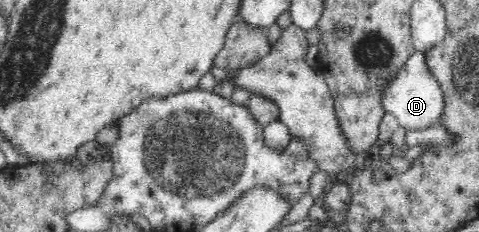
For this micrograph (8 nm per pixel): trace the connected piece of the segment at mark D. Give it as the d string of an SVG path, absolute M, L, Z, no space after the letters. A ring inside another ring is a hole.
M416 51L406 60L397 75L383 88L380 104L386 113L393 114L400 126L408 131L422 131L438 123L443 110L443 93L425 64L424 53Z

